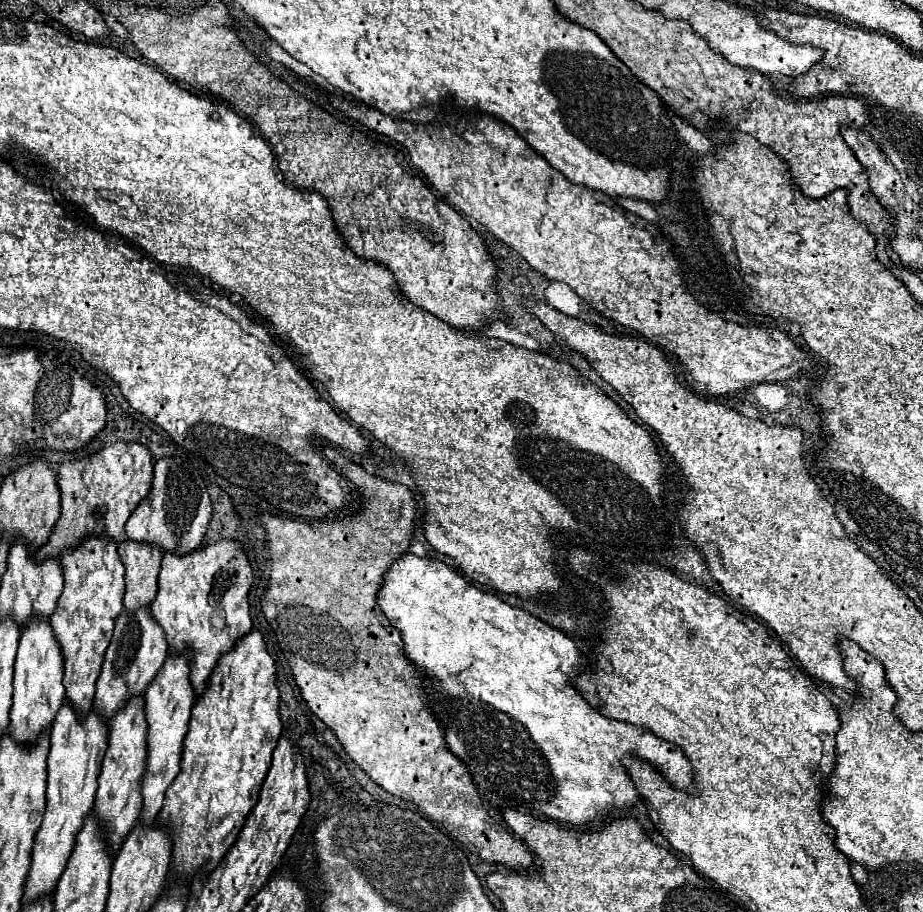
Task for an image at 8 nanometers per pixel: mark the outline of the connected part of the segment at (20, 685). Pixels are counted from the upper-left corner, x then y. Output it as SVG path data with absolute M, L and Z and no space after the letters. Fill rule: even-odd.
M38 617L28 619L28 623L22 627L14 667L14 705L10 711L10 723L12 723L10 733L16 741L32 743L42 729L52 725L52 719L64 701L62 677L64 677L64 659L52 625Z

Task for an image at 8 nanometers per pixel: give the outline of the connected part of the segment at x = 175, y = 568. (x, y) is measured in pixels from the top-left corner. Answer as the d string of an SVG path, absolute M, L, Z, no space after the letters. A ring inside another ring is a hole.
M218 539L208 547L198 547L192 553L180 557L170 551L164 553L162 571L158 575L158 595L150 605L150 611L156 619L160 619L170 651L188 657L192 665L190 681L196 693L204 691L206 679L214 669L216 659L220 659L226 649L232 649L238 637L252 629L248 603L252 583L252 565L240 541ZM218 609L226 611L226 625L222 629L216 629L210 623L212 613Z

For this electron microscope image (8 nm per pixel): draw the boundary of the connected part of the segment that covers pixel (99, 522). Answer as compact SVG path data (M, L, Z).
M112 443L84 459L60 463L58 487L62 493L60 519L48 543L36 549L34 555L40 555L36 557L38 561L58 557L62 549L76 545L86 535L106 535L120 543L126 537L124 525L128 517L152 487L152 455L142 443Z

